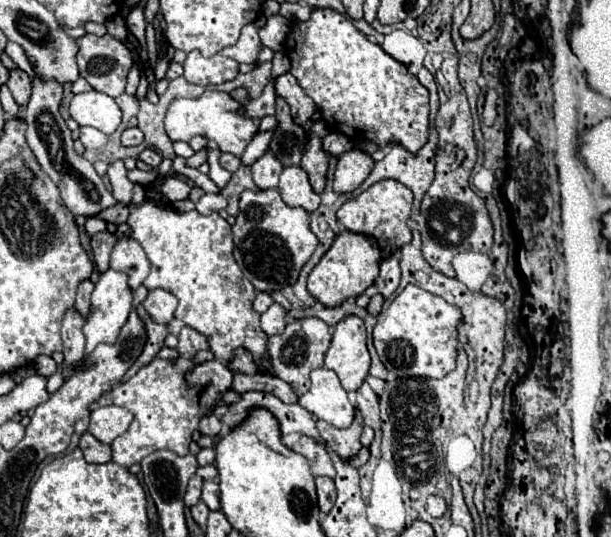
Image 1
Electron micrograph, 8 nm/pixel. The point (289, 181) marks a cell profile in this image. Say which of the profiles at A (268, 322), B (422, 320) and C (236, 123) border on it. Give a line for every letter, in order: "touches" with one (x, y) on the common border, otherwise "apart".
A: apart
B: apart
C: apart

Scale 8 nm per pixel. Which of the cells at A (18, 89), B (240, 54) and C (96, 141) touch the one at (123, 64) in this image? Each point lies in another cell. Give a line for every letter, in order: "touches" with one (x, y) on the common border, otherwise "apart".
A: apart
B: apart
C: apart

